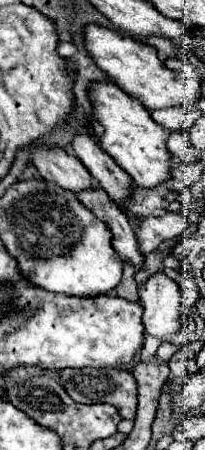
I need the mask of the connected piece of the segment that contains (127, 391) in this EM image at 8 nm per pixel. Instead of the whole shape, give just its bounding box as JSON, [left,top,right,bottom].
[60,368,136,420]

